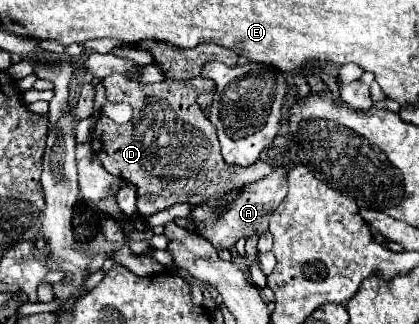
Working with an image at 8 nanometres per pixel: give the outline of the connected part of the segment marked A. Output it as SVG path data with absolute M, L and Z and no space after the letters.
M281 167L259 181L243 185L241 189L237 189L237 193L227 193L225 197L215 197L213 201L195 205L187 221L195 227L195 233L207 239L217 251L231 249L241 237L249 239L253 235L263 235L267 231L269 217L281 205L285 193L287 193L287 171L285 167Z

